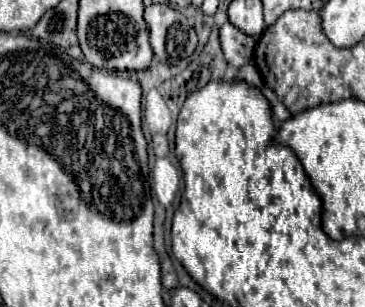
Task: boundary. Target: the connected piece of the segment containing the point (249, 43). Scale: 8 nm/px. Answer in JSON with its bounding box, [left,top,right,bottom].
[220,21,256,69]

